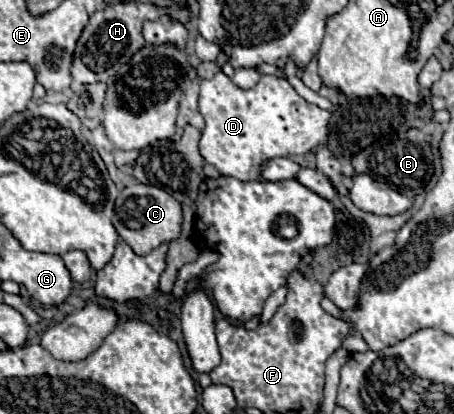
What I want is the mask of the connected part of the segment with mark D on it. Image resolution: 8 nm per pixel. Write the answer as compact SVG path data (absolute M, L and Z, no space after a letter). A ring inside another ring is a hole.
M220 71L212 79L200 81L198 111L204 117L200 155L204 157L206 163L214 165L220 171L220 175L230 175L240 181L258 179L260 165L266 159L300 155L300 153L308 153L310 149L318 147L328 135L328 121L330 121L330 111L304 101L286 79L276 77L276 75L262 75L256 87L240 89L238 85L232 83L230 77L226 77Z

